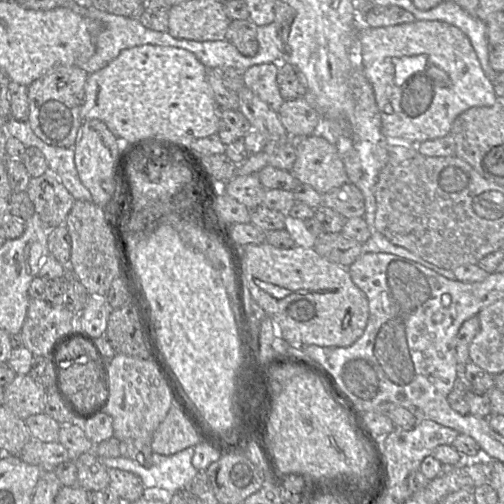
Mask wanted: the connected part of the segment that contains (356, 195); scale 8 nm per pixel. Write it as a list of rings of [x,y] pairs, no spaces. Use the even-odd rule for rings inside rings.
[[[349,181],[322,195],[322,203],[344,218],[363,217],[365,199],[360,189]]]

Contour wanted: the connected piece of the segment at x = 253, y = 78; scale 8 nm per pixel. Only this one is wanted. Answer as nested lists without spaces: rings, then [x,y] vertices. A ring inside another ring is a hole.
[[[275,63],[253,65],[242,74],[244,85],[277,113],[285,101],[277,85],[278,67]]]

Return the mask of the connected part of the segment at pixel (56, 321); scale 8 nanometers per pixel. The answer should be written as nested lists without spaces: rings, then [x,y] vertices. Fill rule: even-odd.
[[[30,299],[21,329],[22,344],[33,356],[46,356],[52,345],[77,325],[65,306],[55,306],[45,299]]]

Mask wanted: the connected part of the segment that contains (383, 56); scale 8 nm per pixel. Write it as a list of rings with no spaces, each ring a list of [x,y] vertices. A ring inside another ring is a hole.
[[[416,20],[411,23],[358,29],[361,69],[372,85],[381,114],[382,132],[392,142],[420,144],[447,136],[454,120],[472,107],[492,106],[498,88],[486,75],[467,35],[458,27],[443,21]]]

